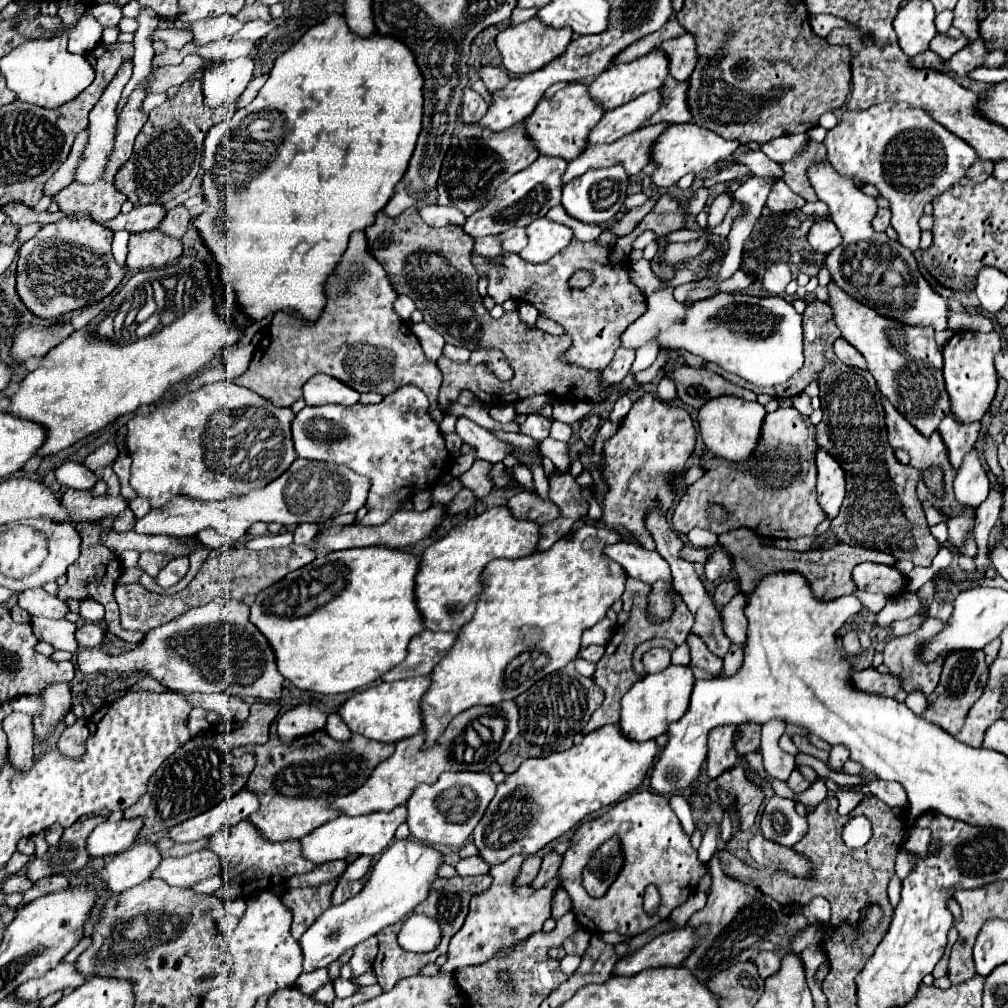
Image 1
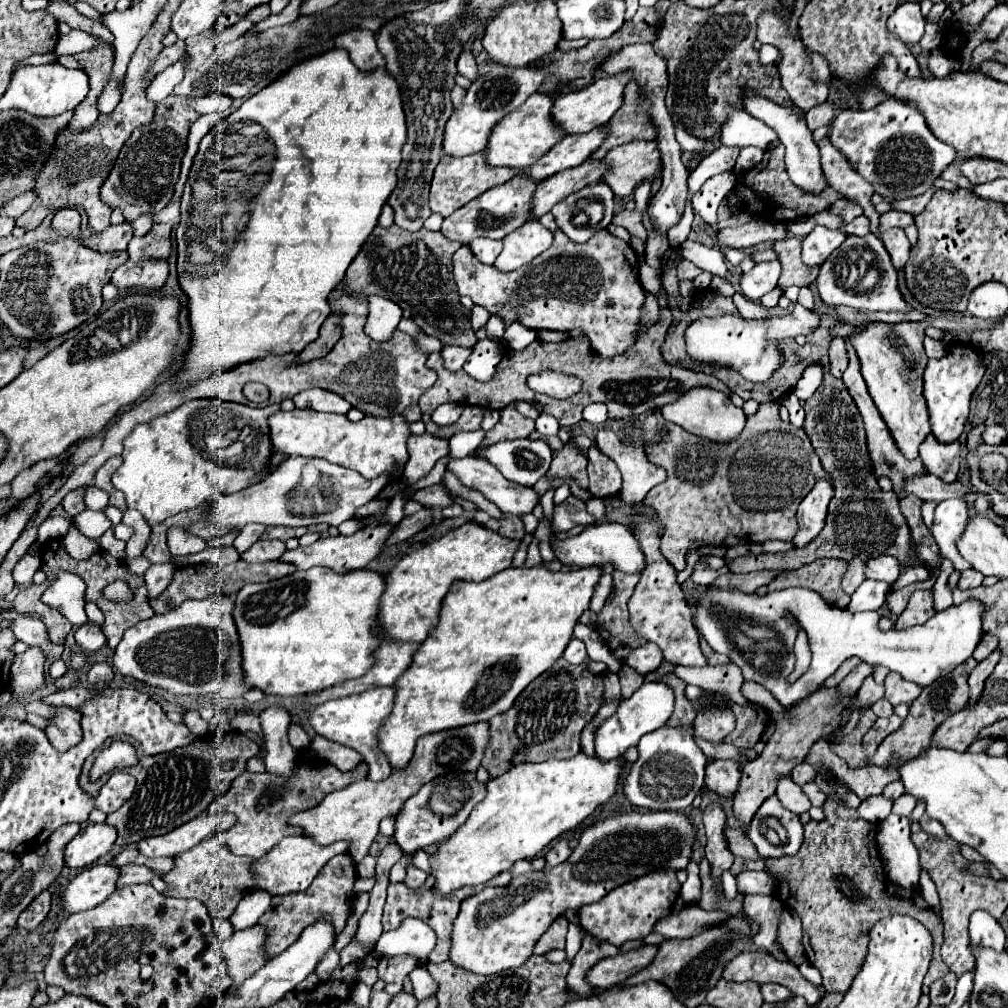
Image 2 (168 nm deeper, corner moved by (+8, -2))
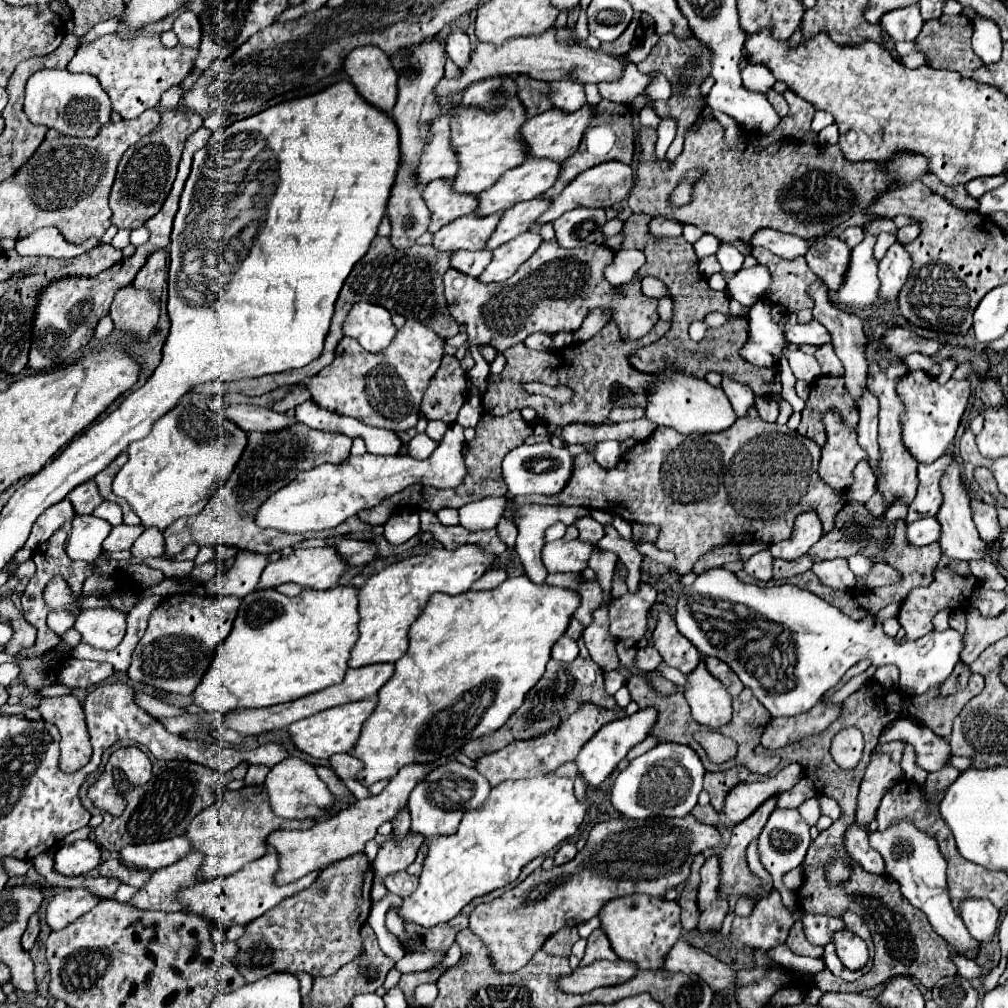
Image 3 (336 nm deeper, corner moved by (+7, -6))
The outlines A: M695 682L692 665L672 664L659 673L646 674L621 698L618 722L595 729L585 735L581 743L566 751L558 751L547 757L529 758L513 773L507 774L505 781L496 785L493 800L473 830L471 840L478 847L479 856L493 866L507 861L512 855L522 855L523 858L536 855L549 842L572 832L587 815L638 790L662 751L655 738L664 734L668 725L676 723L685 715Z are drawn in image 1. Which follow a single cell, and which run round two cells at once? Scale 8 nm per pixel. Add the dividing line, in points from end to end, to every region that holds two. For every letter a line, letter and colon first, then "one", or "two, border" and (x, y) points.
A: two, border (618, 721), (619, 729), (628, 738), (635, 740), (654, 738)

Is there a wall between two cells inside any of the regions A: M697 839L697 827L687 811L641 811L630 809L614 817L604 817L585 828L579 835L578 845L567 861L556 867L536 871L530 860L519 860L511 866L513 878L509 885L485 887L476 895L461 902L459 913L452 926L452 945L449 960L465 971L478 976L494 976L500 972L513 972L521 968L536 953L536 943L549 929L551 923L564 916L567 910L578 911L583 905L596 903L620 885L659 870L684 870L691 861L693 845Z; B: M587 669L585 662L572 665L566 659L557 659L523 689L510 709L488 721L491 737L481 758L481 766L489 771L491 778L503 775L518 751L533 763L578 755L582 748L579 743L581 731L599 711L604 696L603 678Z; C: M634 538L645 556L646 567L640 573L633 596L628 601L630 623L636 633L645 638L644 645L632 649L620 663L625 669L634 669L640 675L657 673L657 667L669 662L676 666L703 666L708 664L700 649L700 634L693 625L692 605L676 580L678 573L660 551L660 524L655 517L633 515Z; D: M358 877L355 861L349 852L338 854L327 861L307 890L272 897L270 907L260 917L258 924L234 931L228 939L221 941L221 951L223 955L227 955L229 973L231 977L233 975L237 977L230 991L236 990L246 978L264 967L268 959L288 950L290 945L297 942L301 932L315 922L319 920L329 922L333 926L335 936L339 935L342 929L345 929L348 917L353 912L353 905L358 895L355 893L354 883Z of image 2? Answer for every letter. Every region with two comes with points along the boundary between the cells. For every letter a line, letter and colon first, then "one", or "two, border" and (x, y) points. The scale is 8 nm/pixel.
A: one
B: one
C: two, border (646, 642), (653, 642), (658, 646), (665, 662)
D: two, border (258, 924), (264, 929), (263, 955), (267, 959)

